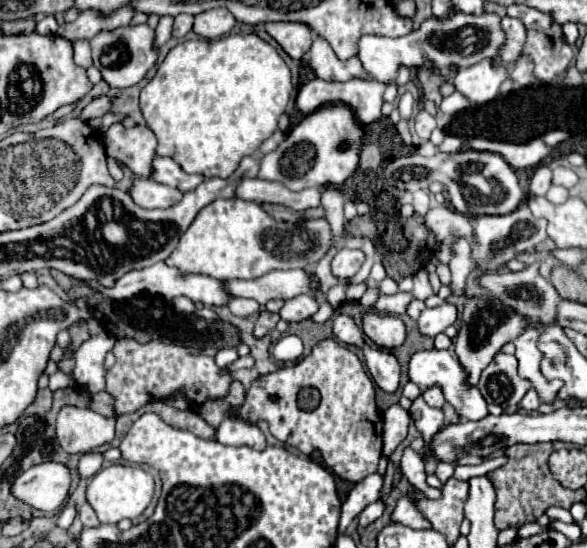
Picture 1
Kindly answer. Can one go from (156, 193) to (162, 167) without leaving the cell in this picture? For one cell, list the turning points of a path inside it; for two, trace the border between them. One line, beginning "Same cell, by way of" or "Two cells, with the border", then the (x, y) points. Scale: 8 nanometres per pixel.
Two cells, with the border (151, 177), (153, 180), (155, 180), (155, 182), (160, 182), (161, 184), (172, 186), (174, 189), (180, 190), (184, 193)

